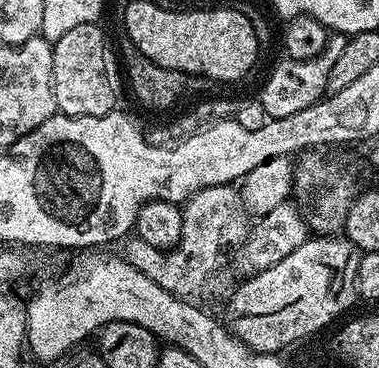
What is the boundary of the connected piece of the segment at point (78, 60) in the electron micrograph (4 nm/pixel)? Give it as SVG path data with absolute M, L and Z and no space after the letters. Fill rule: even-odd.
M82 23L66 31L52 46L52 86L57 110L65 117L99 119L117 108L118 61L113 46L112 49L108 46L108 37L102 26L100 23Z

